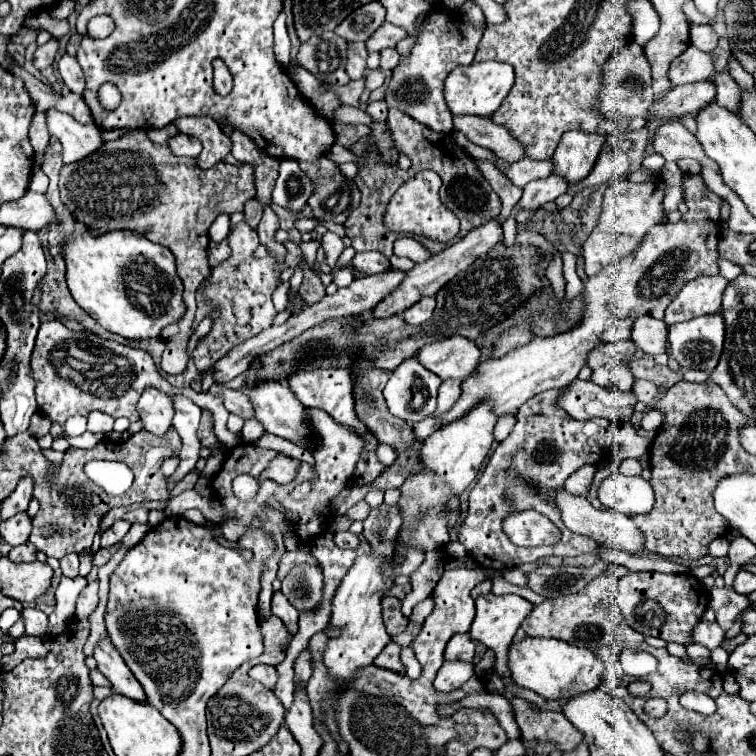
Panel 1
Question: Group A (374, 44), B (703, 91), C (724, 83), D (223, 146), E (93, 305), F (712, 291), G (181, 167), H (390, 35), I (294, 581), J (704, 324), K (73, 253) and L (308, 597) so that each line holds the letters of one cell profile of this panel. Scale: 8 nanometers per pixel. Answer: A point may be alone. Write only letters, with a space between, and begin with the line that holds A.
A H
B
C
D
E K
F
G
I L
J

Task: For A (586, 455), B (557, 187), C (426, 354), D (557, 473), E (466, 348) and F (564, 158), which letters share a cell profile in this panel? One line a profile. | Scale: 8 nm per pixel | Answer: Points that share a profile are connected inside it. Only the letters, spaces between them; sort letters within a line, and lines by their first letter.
A D
B
C E
F

